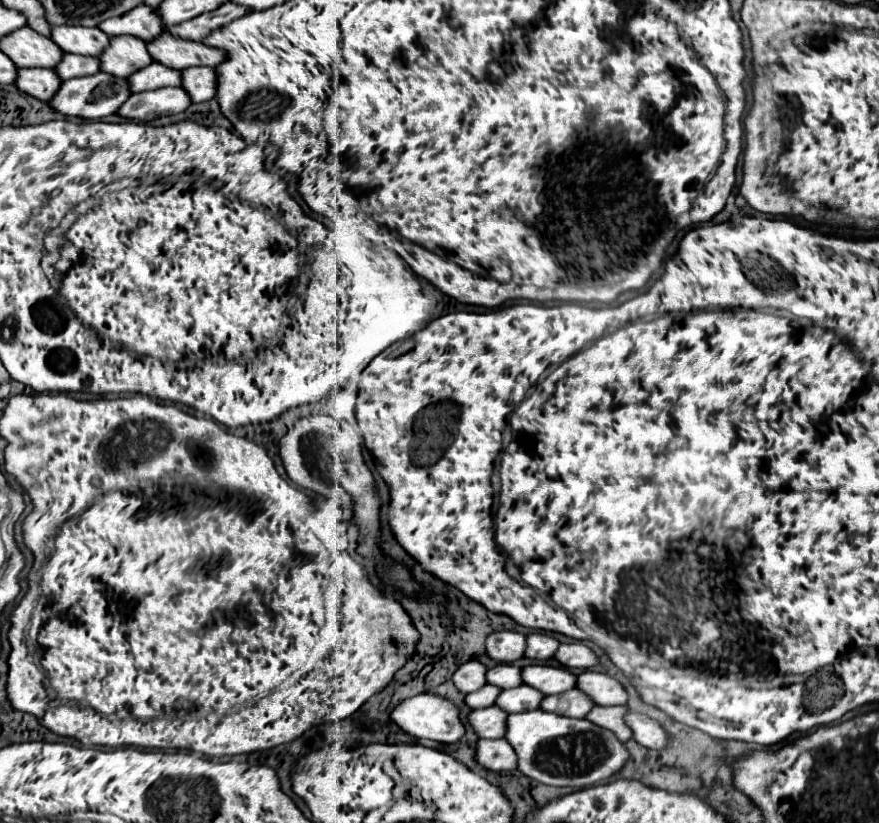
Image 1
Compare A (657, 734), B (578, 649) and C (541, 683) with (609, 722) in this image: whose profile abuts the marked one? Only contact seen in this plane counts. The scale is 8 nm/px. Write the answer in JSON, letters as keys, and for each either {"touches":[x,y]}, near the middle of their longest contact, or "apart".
{"A":{"touches":[628,724]},"B":"apart","C":"apart"}

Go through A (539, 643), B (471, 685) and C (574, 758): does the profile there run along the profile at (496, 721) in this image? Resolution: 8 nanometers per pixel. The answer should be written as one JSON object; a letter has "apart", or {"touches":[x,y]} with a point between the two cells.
{"A":"apart","B":"apart","C":{"touches":[506,725]}}

